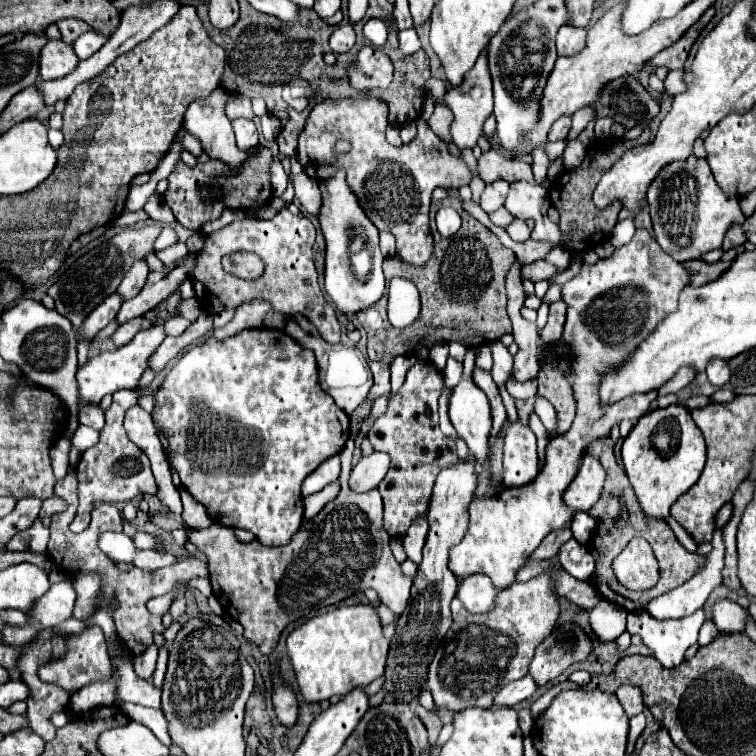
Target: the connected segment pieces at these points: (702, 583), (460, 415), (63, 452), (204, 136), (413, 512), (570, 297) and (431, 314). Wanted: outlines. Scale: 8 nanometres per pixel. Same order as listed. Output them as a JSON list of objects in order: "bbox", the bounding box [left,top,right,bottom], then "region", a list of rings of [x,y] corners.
[{"bbox":[645,530,723,620],"region":[[[721,530],[713,534],[713,550],[707,554],[705,570],[687,580],[681,588],[673,592],[665,592],[651,600],[645,608],[655,620],[679,620],[691,616],[697,608],[703,608],[709,594],[721,584],[721,568],[723,568],[723,540]]]},{"bbox":[449,348,491,470],"region":[[[469,348],[465,356],[465,370],[459,385],[451,390],[449,396],[449,418],[451,424],[455,426],[459,438],[463,438],[475,456],[477,462],[483,464],[483,468],[489,470],[489,450],[487,450],[487,440],[489,440],[489,430],[491,430],[491,412],[489,412],[489,400],[481,388],[472,383],[473,364],[475,364],[475,354]]]},{"bbox":[51,436,71,480],"region":[[[61,436],[51,448],[51,466],[57,480],[63,480],[69,470],[69,450],[71,450],[71,440],[65,436]]]},{"bbox":[183,88,249,168],"region":[[[215,88],[211,94],[207,96],[201,96],[201,98],[195,98],[187,112],[185,112],[185,122],[183,122],[183,128],[187,134],[195,136],[201,146],[203,146],[203,152],[209,154],[211,158],[217,158],[217,160],[223,160],[227,162],[231,168],[239,166],[247,156],[249,152],[243,152],[235,146],[235,134],[233,134],[233,126],[231,126],[231,120],[227,118],[225,114],[225,104],[229,100],[229,92],[225,88]]]},{"bbox":[367,360,459,536],"region":[[[429,360],[415,362],[415,366],[407,372],[407,380],[397,396],[391,396],[387,412],[375,420],[373,428],[367,434],[375,450],[387,452],[391,456],[391,468],[379,484],[379,492],[385,504],[385,530],[391,536],[405,534],[411,520],[427,512],[431,488],[437,474],[445,466],[459,460],[455,442],[443,436],[439,430],[437,400],[443,388],[443,374],[435,370]]]},{"bbox":[449,230,689,588],"region":[[[637,230],[635,238],[617,248],[609,258],[599,260],[593,266],[583,264],[581,272],[563,284],[563,300],[567,302],[563,340],[571,344],[575,356],[571,384],[577,400],[577,416],[563,436],[549,440],[545,448],[545,468],[533,482],[519,488],[505,488],[489,500],[475,498],[471,502],[469,530],[465,538],[451,548],[449,556],[449,568],[455,576],[487,574],[497,588],[505,588],[513,584],[515,572],[551,530],[571,526],[575,510],[563,504],[563,492],[575,478],[587,444],[607,436],[611,428],[625,418],[637,422],[649,412],[651,400],[657,398],[657,392],[649,392],[601,408],[597,396],[599,376],[621,364],[625,356],[651,334],[657,322],[677,310],[679,292],[687,284],[689,272],[663,252],[647,230]]]},{"bbox":[369,188,515,364],"region":[[[449,188],[447,194],[449,196],[443,202],[433,204],[433,210],[439,206],[453,206],[463,218],[463,226],[459,228],[459,232],[443,238],[433,224],[435,250],[425,266],[405,264],[397,256],[383,262],[383,272],[387,280],[401,276],[417,286],[421,294],[419,324],[423,328],[407,328],[405,334],[405,330],[393,328],[385,320],[379,336],[369,336],[369,360],[383,360],[385,364],[391,364],[395,356],[411,354],[419,348],[431,348],[435,342],[461,342],[465,346],[483,346],[511,332],[511,320],[507,316],[505,276],[515,262],[515,252],[505,248],[487,226],[483,226],[467,210],[463,210],[457,188]]]}]

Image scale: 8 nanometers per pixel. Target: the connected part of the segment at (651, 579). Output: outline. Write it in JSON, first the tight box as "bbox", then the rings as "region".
{"bbox":[613,538,659,590],"region":[[[633,538],[627,544],[627,548],[615,558],[613,570],[617,580],[629,590],[649,590],[659,580],[657,559],[643,538]]]}

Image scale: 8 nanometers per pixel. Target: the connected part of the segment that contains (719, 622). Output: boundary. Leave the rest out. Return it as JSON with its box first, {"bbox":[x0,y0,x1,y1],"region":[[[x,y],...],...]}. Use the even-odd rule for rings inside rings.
{"bbox":[711,598,747,632],"region":[[[717,598],[711,604],[713,612],[713,624],[721,632],[743,632],[745,622],[747,622],[747,612],[733,600],[727,598]]]}

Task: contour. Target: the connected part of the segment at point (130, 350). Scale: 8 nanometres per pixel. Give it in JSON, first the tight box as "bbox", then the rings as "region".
{"bbox":[77,326,165,408],"region":[[[153,326],[149,330],[139,332],[129,344],[115,348],[115,350],[105,350],[93,358],[87,360],[85,366],[81,366],[77,370],[77,384],[79,384],[79,408],[81,406],[99,406],[99,402],[103,400],[103,396],[113,394],[117,390],[123,388],[137,388],[137,382],[141,378],[141,374],[147,368],[147,358],[157,350],[157,346],[163,342],[165,332],[161,326]]]}

